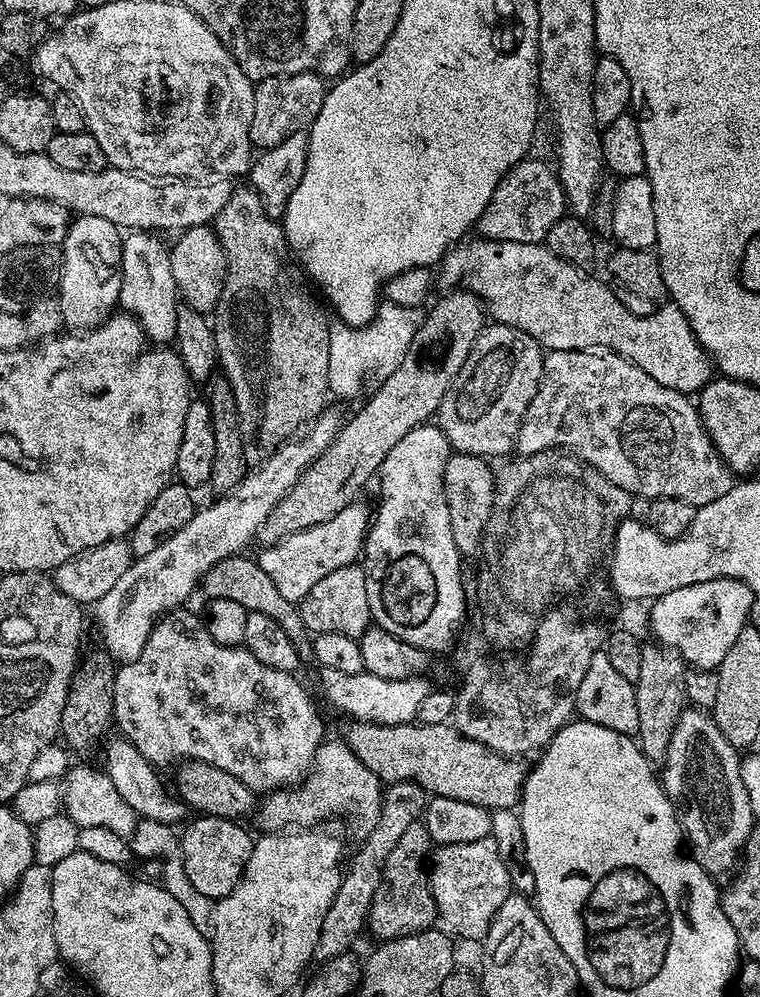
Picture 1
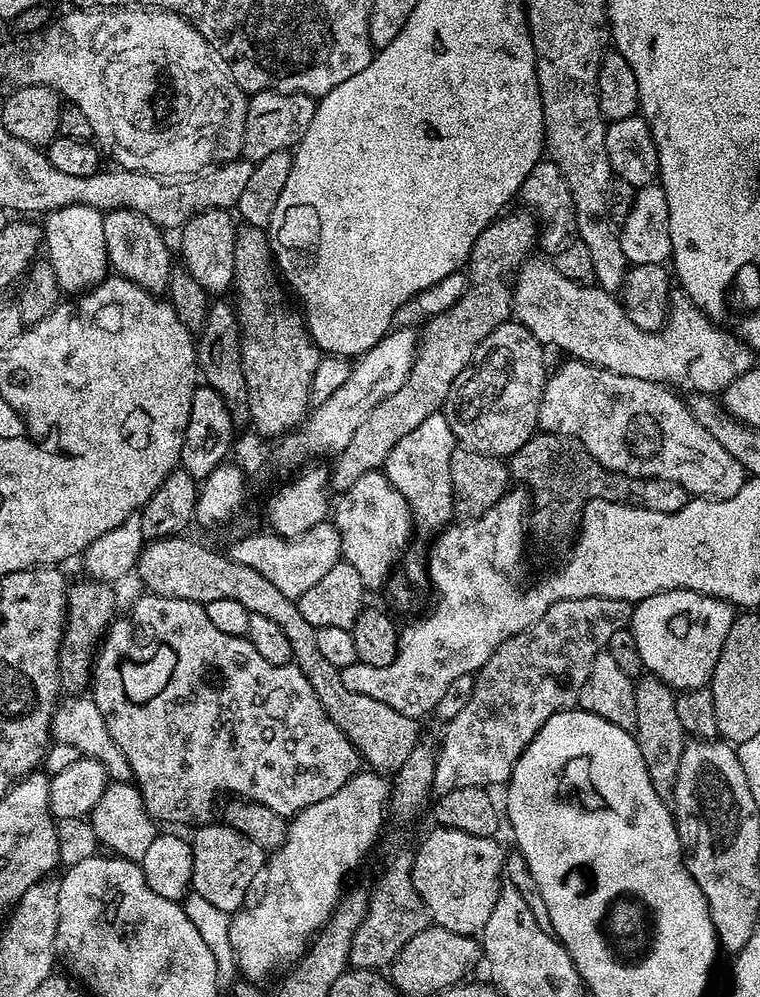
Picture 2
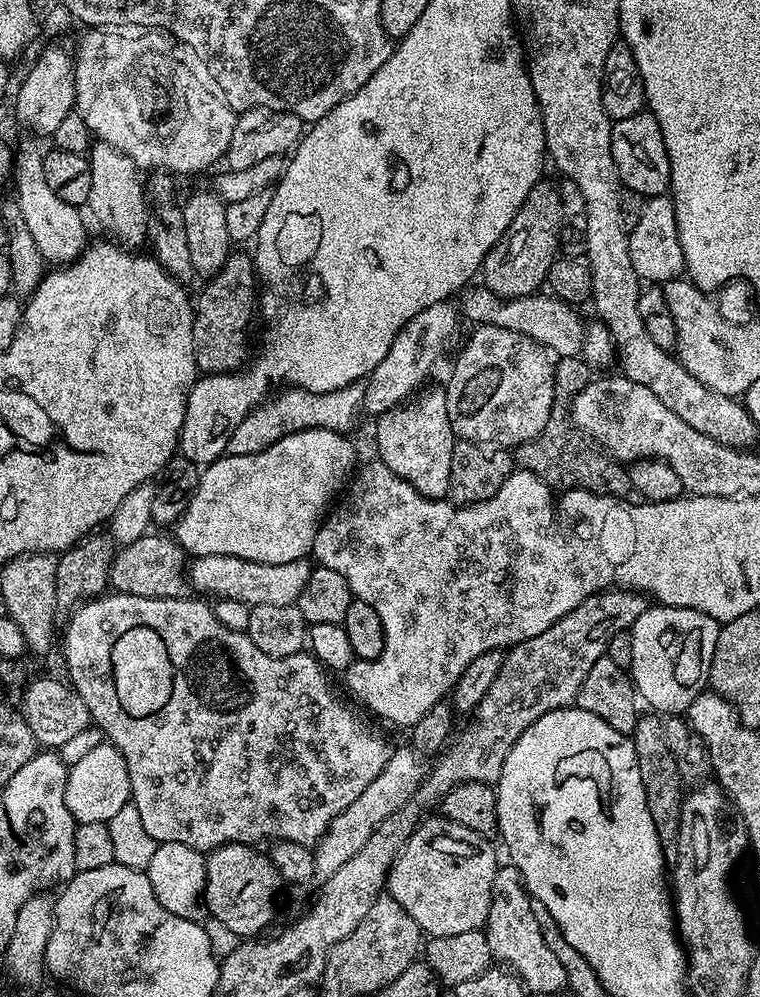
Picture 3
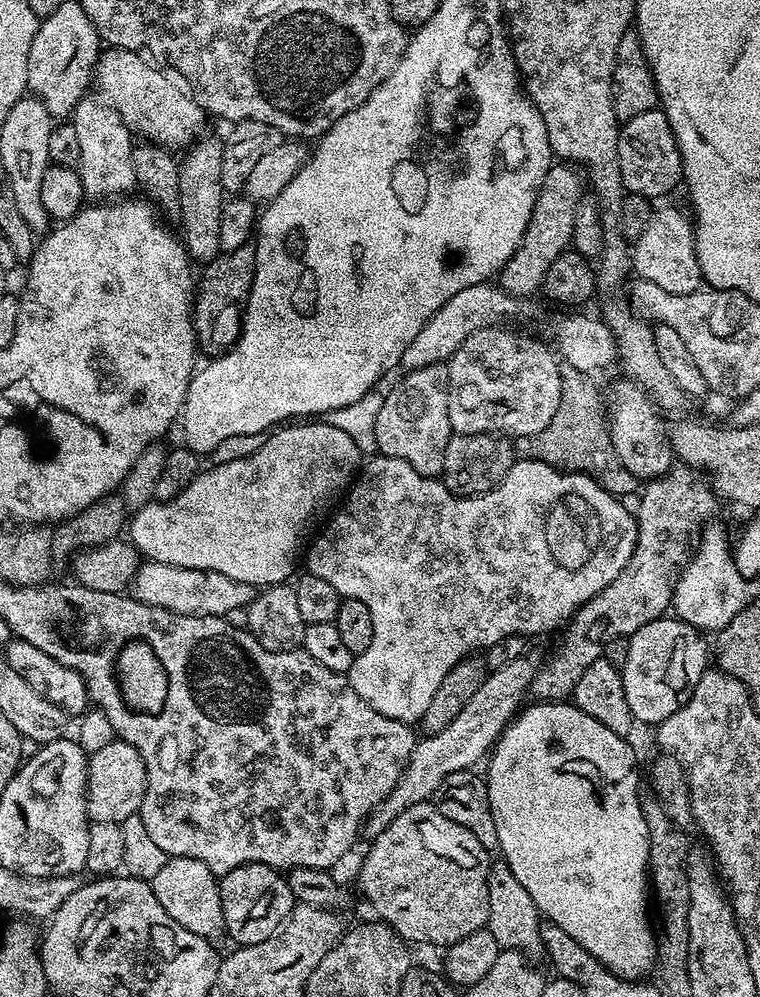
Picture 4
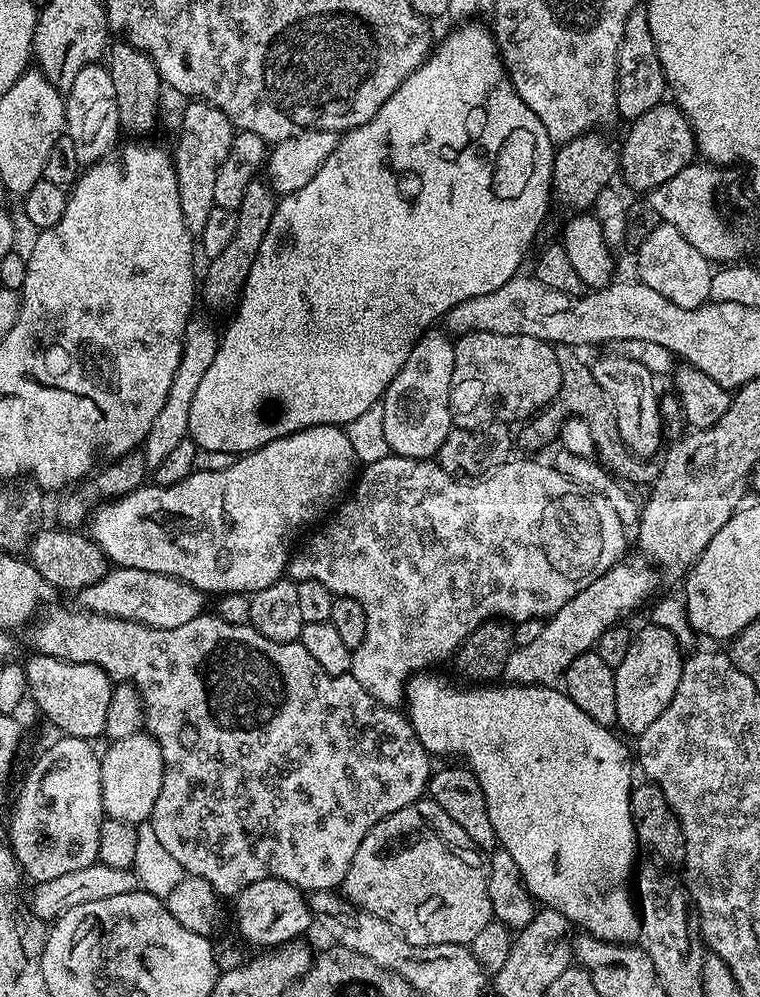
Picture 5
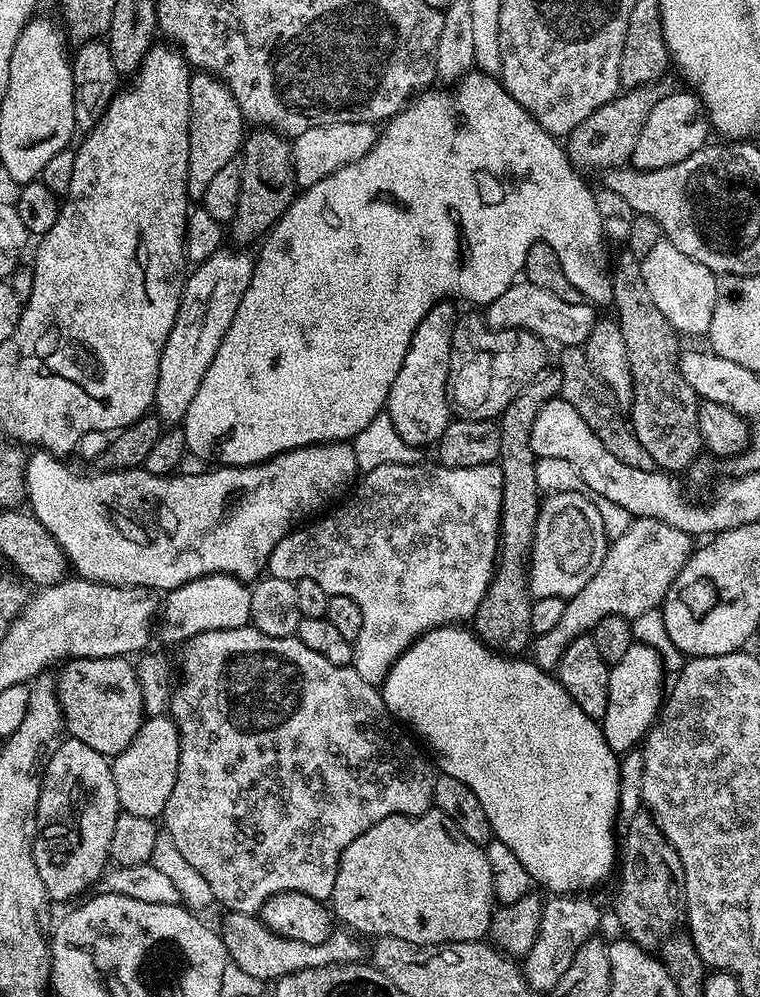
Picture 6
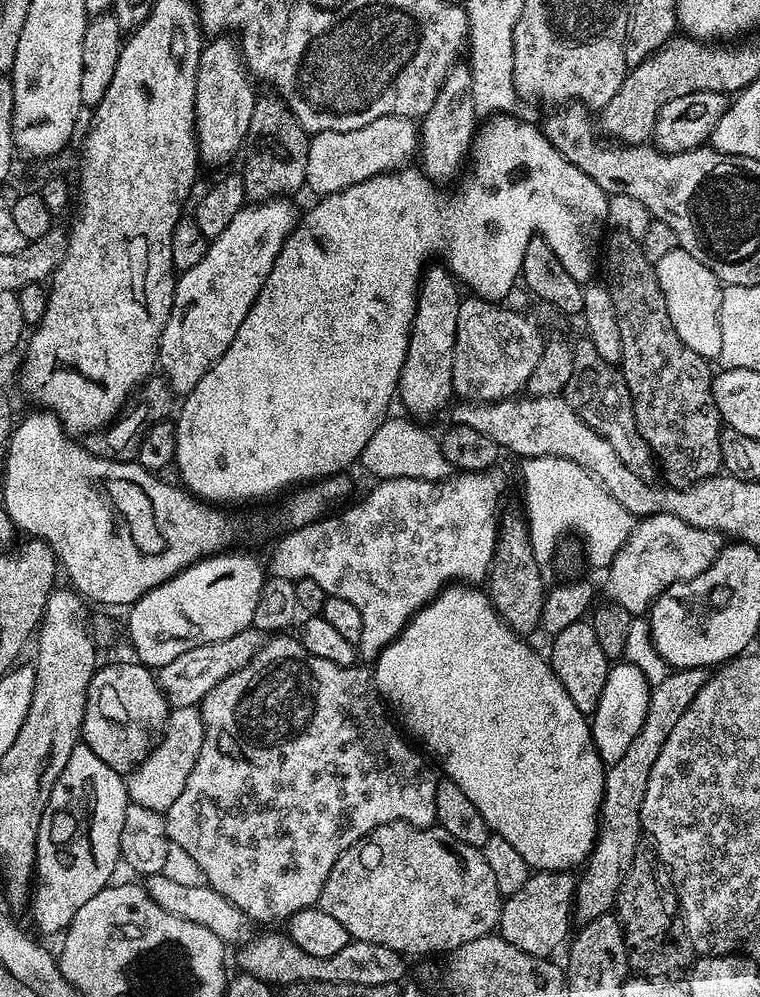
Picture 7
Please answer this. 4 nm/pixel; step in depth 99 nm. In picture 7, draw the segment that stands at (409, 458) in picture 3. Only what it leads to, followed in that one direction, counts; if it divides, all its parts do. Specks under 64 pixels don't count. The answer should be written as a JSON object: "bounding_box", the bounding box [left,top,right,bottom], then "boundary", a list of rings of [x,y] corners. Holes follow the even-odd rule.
{"bounding_box":[398,266,462,418],"boundary":[[[436,266],[425,267],[424,274],[420,277],[420,292],[416,295],[416,313],[398,389],[399,403],[401,400],[413,412],[409,413],[416,418],[432,416],[435,412],[442,411],[444,407],[447,409],[448,399],[453,399],[454,396],[452,367],[458,306],[462,299],[462,292],[456,277],[447,268],[432,267]]]}

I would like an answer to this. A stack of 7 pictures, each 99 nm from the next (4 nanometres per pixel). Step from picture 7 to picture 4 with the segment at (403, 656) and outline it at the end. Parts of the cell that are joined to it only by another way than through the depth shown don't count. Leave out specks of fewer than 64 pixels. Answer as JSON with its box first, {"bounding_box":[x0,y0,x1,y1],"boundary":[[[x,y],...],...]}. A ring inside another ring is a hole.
{"bounding_box":[487,702,657,981],"boundary":[[[532,702],[528,709],[525,707],[515,718],[508,721],[504,733],[492,745],[490,755],[487,757],[488,793],[490,794],[490,810],[494,814],[494,826],[498,829],[498,852],[501,852],[503,863],[514,870],[514,878],[522,882],[526,894],[534,898],[534,906],[539,910],[544,920],[554,922],[583,946],[590,950],[602,966],[609,968],[624,980],[643,981],[644,976],[653,971],[656,962],[657,933],[654,924],[648,921],[648,908],[650,912],[650,881],[648,878],[648,835],[646,834],[646,818],[642,818],[640,805],[640,776],[636,773],[636,756],[632,753],[629,741],[625,737],[614,734],[614,730],[606,730],[602,722],[590,718],[572,702]]]}

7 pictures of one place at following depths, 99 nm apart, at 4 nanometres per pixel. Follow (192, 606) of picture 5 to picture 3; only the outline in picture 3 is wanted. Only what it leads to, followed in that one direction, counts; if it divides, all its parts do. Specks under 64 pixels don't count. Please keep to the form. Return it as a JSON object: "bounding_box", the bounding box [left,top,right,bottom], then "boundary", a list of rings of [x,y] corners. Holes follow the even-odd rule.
{"bounding_box":[186,554,313,606],"boundary":[[[210,554],[195,557],[187,565],[186,576],[200,592],[213,592],[213,597],[222,600],[237,600],[246,605],[286,606],[295,604],[302,594],[302,586],[310,578],[313,565],[307,559],[285,564],[263,564],[253,560],[234,558],[226,554]]]}

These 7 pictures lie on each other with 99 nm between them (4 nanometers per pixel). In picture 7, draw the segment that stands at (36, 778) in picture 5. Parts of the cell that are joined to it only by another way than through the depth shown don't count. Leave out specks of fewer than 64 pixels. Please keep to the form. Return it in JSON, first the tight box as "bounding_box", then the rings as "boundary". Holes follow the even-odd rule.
{"bounding_box":[30,743,129,932],"boundary":[[[79,743],[70,754],[62,774],[54,782],[50,790],[50,802],[46,802],[46,810],[42,814],[42,822],[38,826],[36,839],[36,870],[34,873],[34,887],[30,892],[32,916],[36,924],[44,932],[52,932],[67,928],[74,914],[78,914],[80,907],[94,894],[113,883],[116,864],[121,863],[120,839],[122,838],[122,821],[126,818],[129,806],[128,785],[121,773],[110,770],[94,750],[90,750],[84,743]]]}

